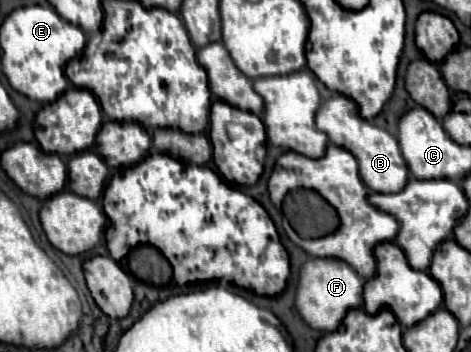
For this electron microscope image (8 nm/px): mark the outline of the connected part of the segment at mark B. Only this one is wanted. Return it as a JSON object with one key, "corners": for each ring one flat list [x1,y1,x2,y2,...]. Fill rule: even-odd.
{"corners":[[341,94,329,98,327,102,323,102,323,106,319,106,315,122,319,130,323,130,335,146,343,146,345,150,351,150,351,154,355,154,359,162,359,176,369,186,369,190,383,194,403,190,403,186,409,180,409,168,401,156,396,136,377,126,373,120,363,120,359,116,359,106,351,98]]}

